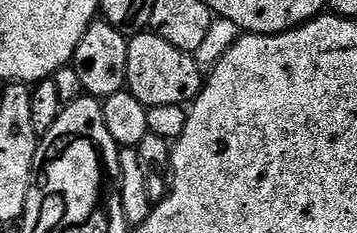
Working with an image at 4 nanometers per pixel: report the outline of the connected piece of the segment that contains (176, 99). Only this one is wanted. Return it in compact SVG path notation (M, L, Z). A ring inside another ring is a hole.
M143 33L133 36L128 45L126 87L145 107L156 105L189 105L202 92L204 71L191 52L176 49L160 36Z

